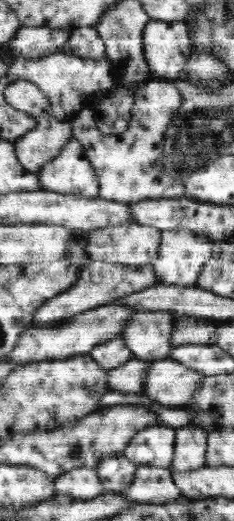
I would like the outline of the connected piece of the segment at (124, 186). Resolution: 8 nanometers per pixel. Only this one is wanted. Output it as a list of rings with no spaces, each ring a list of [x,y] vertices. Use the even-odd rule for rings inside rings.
[[[149,79],[133,89],[132,94],[134,103],[131,120],[128,129],[122,133],[102,133],[93,120],[91,107],[80,110],[69,120],[73,138],[81,143],[96,170],[99,181],[98,197],[129,205],[144,199],[180,198],[180,195],[184,196],[185,193],[182,172],[170,174],[162,168],[164,152],[160,150],[160,143],[164,141],[164,133],[182,105],[182,94],[171,81],[164,79]]]

